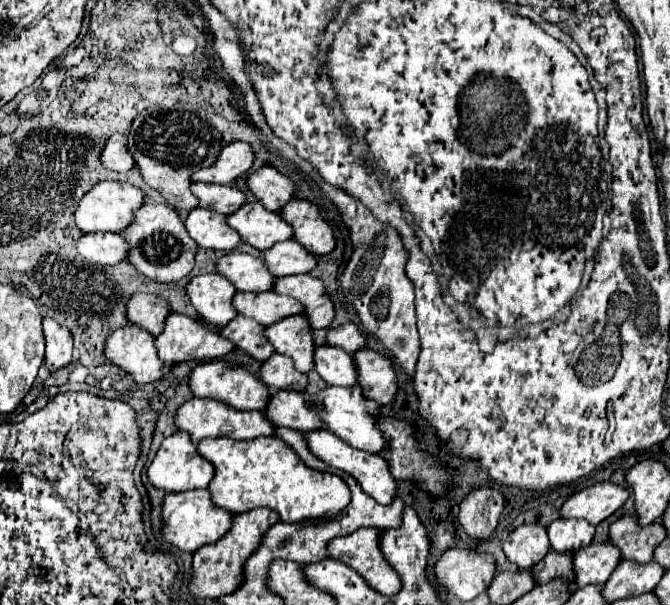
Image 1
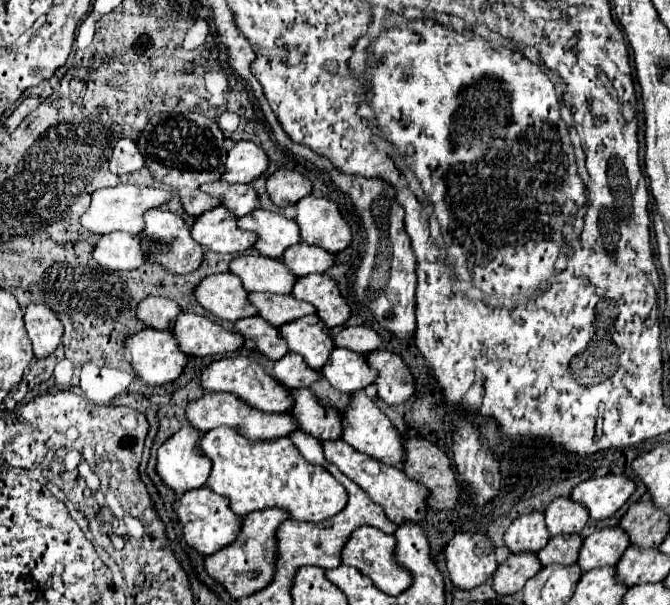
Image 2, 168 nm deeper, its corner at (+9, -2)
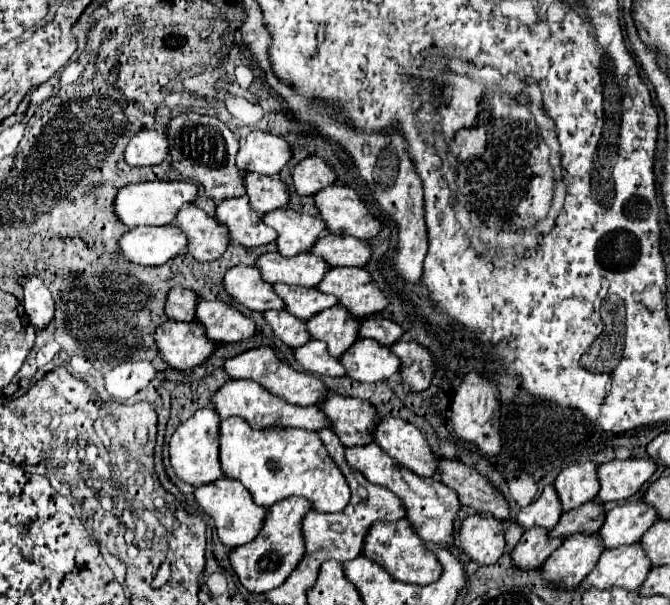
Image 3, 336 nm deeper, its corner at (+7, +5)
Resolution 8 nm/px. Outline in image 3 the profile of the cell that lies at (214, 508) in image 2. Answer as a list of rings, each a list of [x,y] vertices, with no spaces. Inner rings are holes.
[[[220,478],[216,482],[198,486],[194,490],[194,498],[202,506],[202,510],[208,516],[214,518],[214,524],[216,524],[216,530],[218,530],[218,538],[228,548],[236,548],[236,546],[242,546],[242,544],[254,540],[254,536],[258,534],[258,530],[262,526],[264,514],[266,514],[266,508],[256,506],[252,502],[250,492],[246,492],[246,488],[242,484],[238,484],[238,480]]]

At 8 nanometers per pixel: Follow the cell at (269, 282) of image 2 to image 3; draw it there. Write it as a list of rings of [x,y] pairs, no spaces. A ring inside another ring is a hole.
[[[266,252],[258,256],[256,268],[262,274],[262,280],[268,284],[282,282],[282,284],[300,284],[300,286],[314,286],[322,276],[326,274],[326,268],[330,268],[326,262],[322,262],[316,256],[310,256],[310,252],[296,254],[292,258],[284,258],[278,252]],[[302,280],[302,282],[292,282]]]

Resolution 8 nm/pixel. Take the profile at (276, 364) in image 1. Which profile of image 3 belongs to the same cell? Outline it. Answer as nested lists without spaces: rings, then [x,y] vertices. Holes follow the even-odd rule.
[[[310,340],[294,350],[294,358],[304,372],[316,376],[344,376],[344,368],[338,358],[326,356],[326,344]]]

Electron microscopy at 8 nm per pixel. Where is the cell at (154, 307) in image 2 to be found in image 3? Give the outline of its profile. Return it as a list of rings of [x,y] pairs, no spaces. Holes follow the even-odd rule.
[[[172,288],[166,298],[164,312],[168,320],[190,322],[194,320],[194,308],[198,304],[198,296],[188,288]]]

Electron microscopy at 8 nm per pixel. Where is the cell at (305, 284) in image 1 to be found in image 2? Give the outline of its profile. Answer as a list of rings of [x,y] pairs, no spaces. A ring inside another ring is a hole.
[[[312,273],[300,277],[294,285],[292,297],[312,303],[318,309],[316,315],[324,319],[328,327],[344,325],[352,315],[352,307],[342,297],[338,283],[328,273]]]

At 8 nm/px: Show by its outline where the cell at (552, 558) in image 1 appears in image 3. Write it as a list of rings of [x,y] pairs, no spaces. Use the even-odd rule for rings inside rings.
[[[592,500],[590,504],[584,504],[582,508],[576,508],[574,512],[564,512],[560,522],[554,530],[550,530],[550,538],[570,538],[574,534],[596,534],[604,520],[602,504]]]

